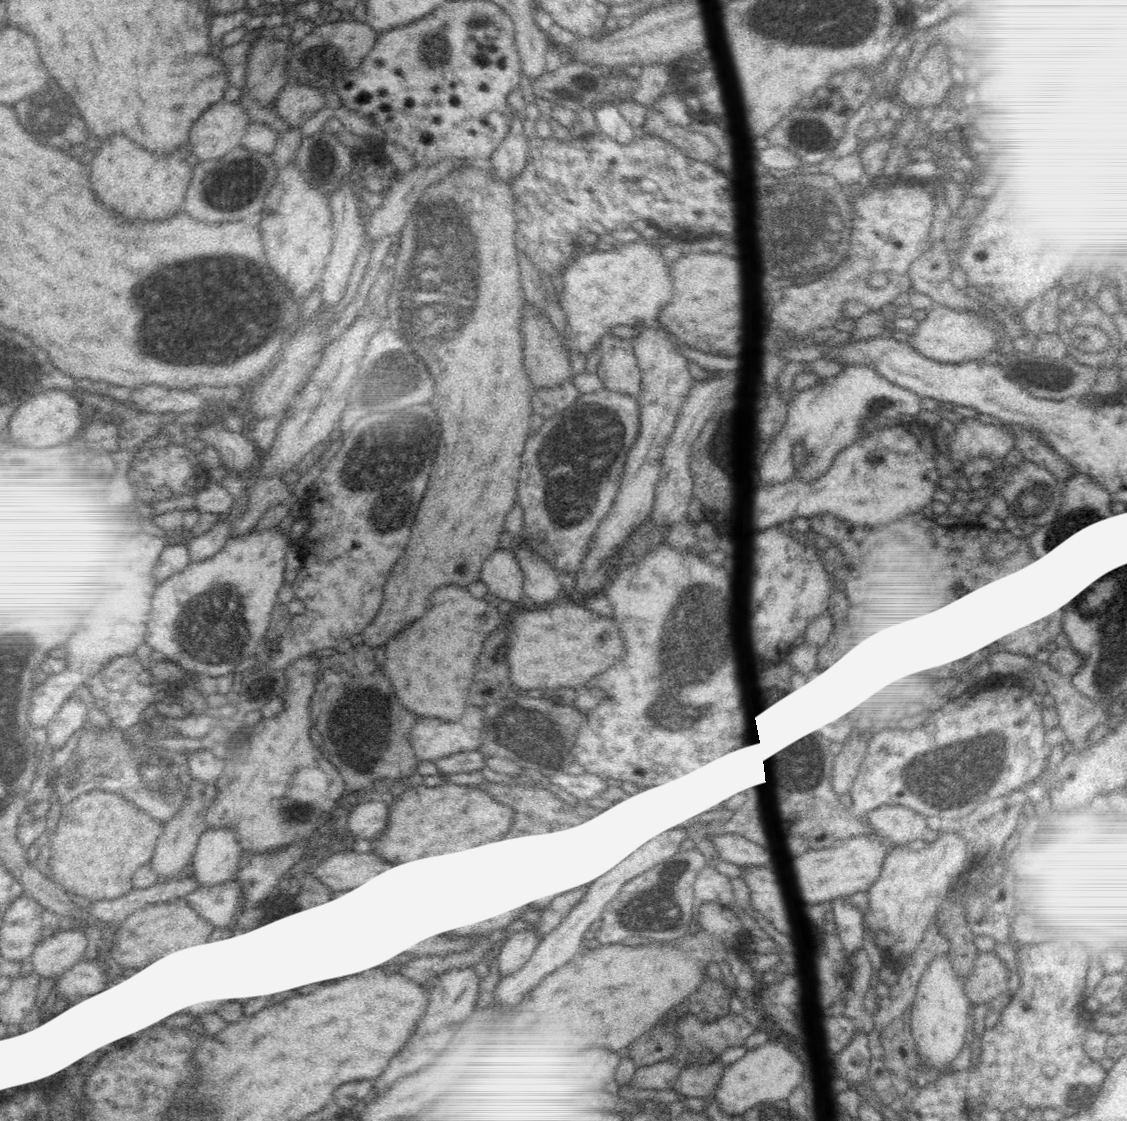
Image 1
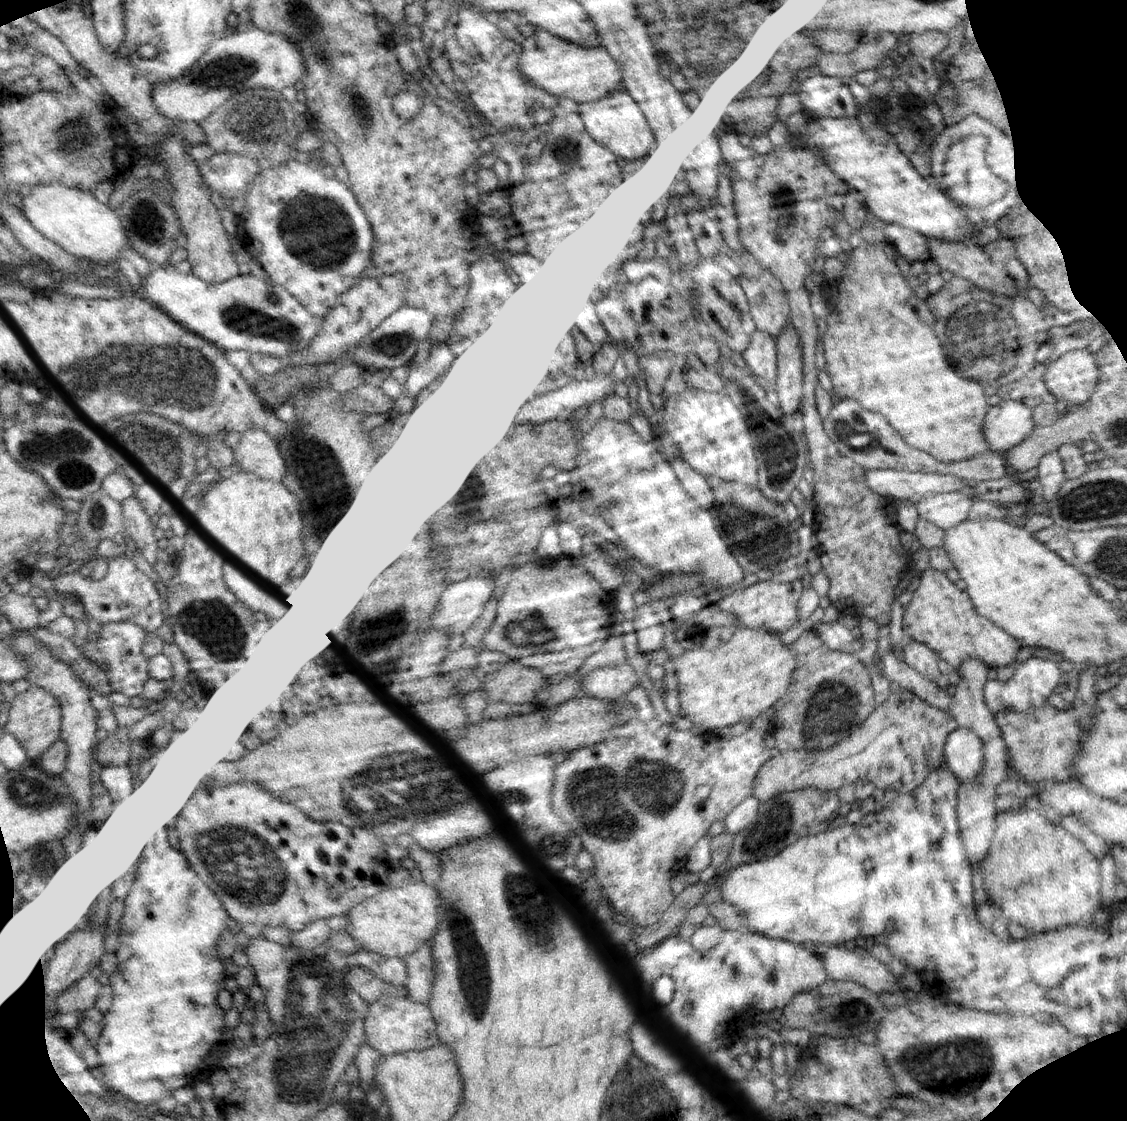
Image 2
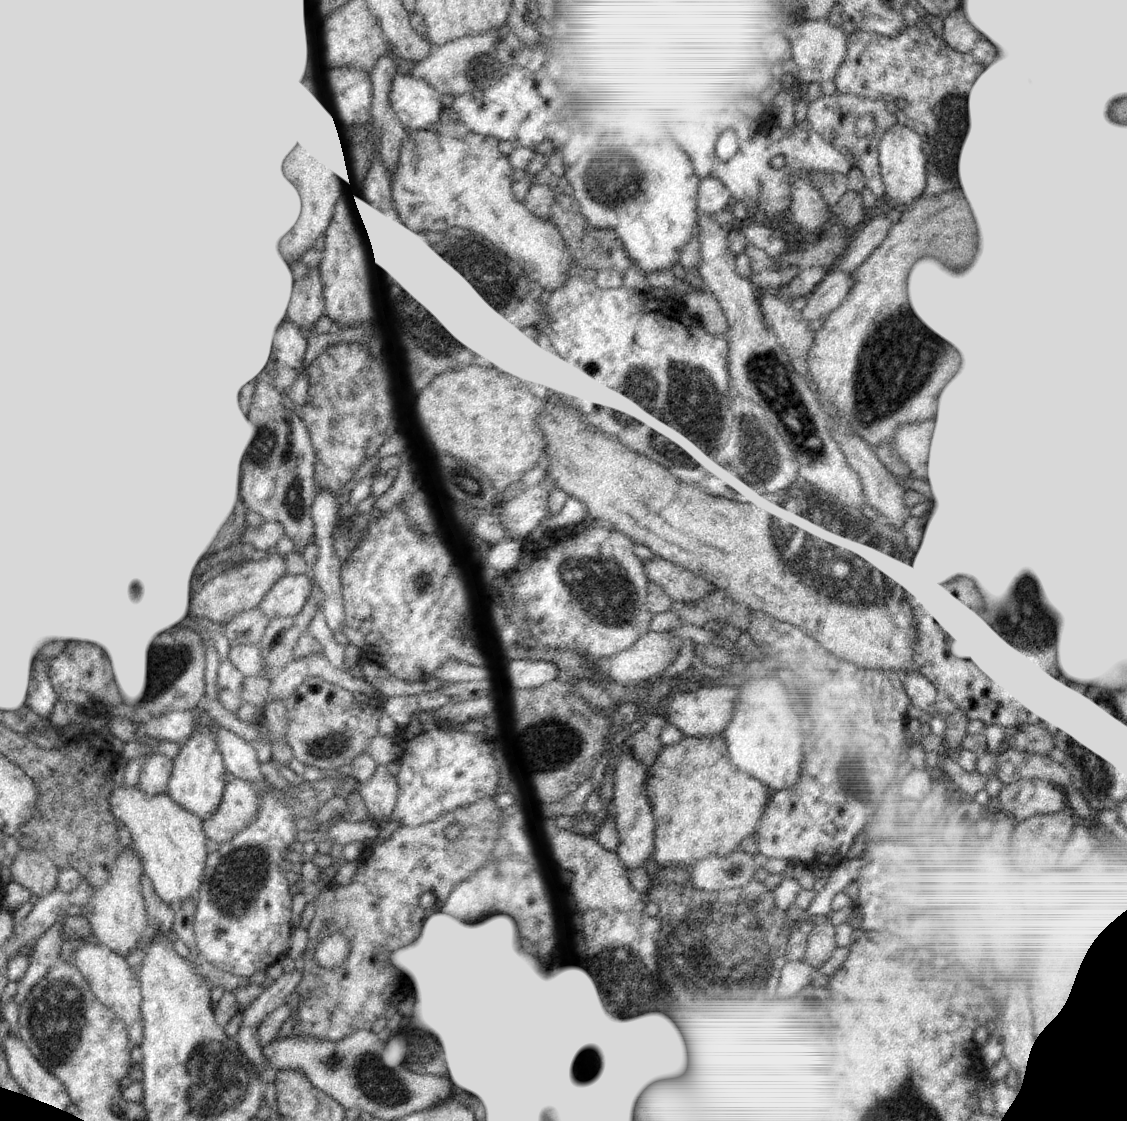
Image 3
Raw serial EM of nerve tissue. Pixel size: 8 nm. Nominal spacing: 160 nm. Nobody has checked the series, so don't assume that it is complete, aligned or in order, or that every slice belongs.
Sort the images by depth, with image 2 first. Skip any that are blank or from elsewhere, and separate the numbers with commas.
2, 3, 1

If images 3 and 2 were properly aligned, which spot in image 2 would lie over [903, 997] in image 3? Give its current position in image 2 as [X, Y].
[16, 536]

